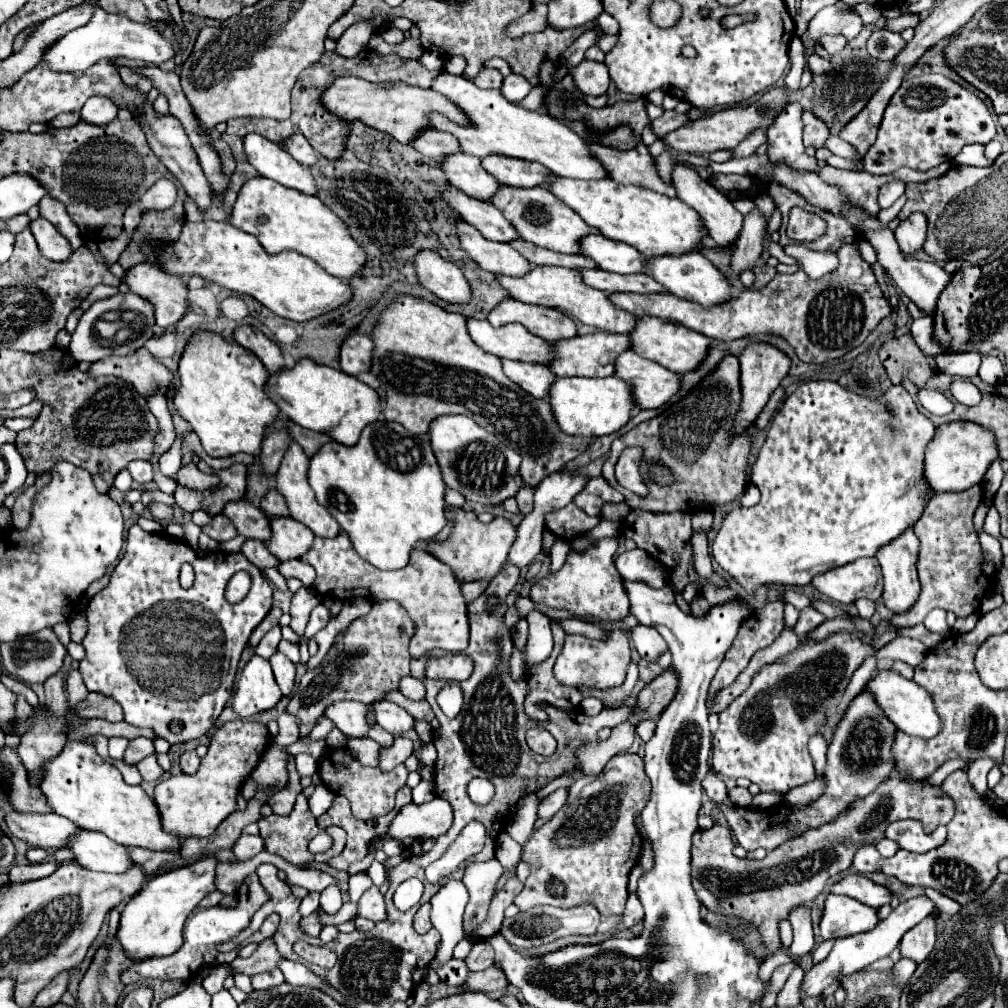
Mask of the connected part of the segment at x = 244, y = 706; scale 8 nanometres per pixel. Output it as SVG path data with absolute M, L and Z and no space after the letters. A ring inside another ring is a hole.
M254 656L244 666L236 692L232 696L232 710L238 718L248 720L254 714L266 712L278 704L282 692L272 676L272 668L268 660Z

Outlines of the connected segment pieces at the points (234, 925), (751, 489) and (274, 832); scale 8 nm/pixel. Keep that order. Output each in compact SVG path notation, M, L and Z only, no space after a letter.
M248 874L238 890L238 906L236 908L226 908L221 905L214 908L198 908L196 912L192 912L192 916L186 920L186 928L184 928L184 946L174 952L172 956L166 958L152 958L140 964L134 964L130 968L126 968L120 974L120 980L124 984L132 984L138 982L140 978L158 978L158 980L190 980L190 976L194 972L200 970L200 966L204 964L224 964L232 962L232 958L237 956L238 950L235 948L229 953L218 953L212 950L212 946L226 942L237 936L250 923L250 916L268 900L268 894L264 892L264 888L260 886L260 880L256 874Z
M748 484L746 492L740 496L740 506L748 508L752 504L758 504L758 500L760 500L760 490L754 484Z
M298 796L292 814L270 814L266 818L260 818L258 826L270 854L278 854L296 866L314 860L314 856L310 856L308 852L308 840L318 834L318 824L316 818L310 814L306 796Z

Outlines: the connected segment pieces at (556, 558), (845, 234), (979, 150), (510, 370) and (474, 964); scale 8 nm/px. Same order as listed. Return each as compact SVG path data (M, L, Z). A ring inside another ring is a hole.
M556 540L556 542L554 542L554 546L550 548L552 572L556 572L556 570L564 564L564 560L566 560L568 552L570 552L570 544L568 544L568 542L564 542L564 540Z
M824 210L820 214L820 218L826 222L826 232L813 242L803 243L803 245L811 250L820 250L820 252L832 250L832 252L836 252L840 246L850 244L850 242L854 242L858 238L856 228L852 224L848 224L844 218L834 216L834 214L828 214ZM815 244L818 244L817 249L815 249Z
M968 144L960 150L956 164L968 164L968 166L992 166L994 160L988 160L984 154L984 144Z
M502 360L502 366L504 374L520 388L524 388L528 394L536 398L548 398L548 388L552 386L552 380L556 380L556 376L548 372L548 366L516 360Z
M478 942L472 946L470 954L464 958L466 966L470 972L478 972L478 970L486 970L492 966L494 962L494 952L492 946L488 942Z

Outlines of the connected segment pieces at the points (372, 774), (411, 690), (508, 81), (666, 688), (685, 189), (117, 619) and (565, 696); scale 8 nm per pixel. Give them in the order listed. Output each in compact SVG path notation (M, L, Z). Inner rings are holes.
M338 748L338 750L326 750L326 754L318 760L318 774L322 784L336 794L342 794L348 798L352 804L352 812L360 820L376 818L382 814L388 814L394 808L394 794L398 788L406 784L408 770L404 764L396 766L392 772L382 772L380 768L370 768L362 766L350 752L348 748Z
M412 676L400 680L400 688L398 688L408 700L422 700L426 696L426 690L424 690L424 684Z
M518 74L506 76L500 86L500 92L508 102L520 102L522 98L528 96L530 90L532 90L532 84L524 76L518 76Z
M668 668L664 674L652 680L636 698L632 724L636 726L642 720L658 720L660 712L668 706L668 702L676 694L676 686L678 686L678 680L672 668Z
M678 164L674 168L672 180L674 180L674 188L678 192L678 198L682 202L686 202L688 206L692 206L702 216L702 220L704 220L704 224L706 224L712 240L718 246L734 246L734 242L738 240L740 230L742 230L742 214L732 206L732 202L718 188L714 188L712 184L708 184L706 180L702 180L698 176L698 172L694 172L692 168L688 168L686 164Z
M138 524L128 530L126 552L116 564L108 588L98 592L88 608L88 634L82 640L86 656L80 660L80 674L88 692L104 694L116 700L124 708L124 720L138 728L150 728L170 744L188 742L206 734L224 704L232 696L232 680L236 676L238 660L248 644L252 630L264 620L272 608L274 586L264 574L248 562L242 552L230 554L214 550L210 554L198 554L192 546L178 538L164 538L158 534L144 532ZM188 562L194 568L194 584L184 590L178 582L180 566ZM246 570L252 578L248 596L240 604L230 604L224 598L228 580L238 572ZM172 720L182 722L180 732L172 732Z
M552 620L552 634L554 634L552 654L536 666L536 672L532 672L528 676L530 694L526 698L524 708L532 720L540 720L540 708L538 708L540 702L556 706L560 710L578 710L580 702L584 698L582 692L578 692L576 688L564 686L554 678L552 668L554 668L554 662L556 662L562 646L564 646L564 636L566 636L566 632L562 630L562 626L556 620Z

